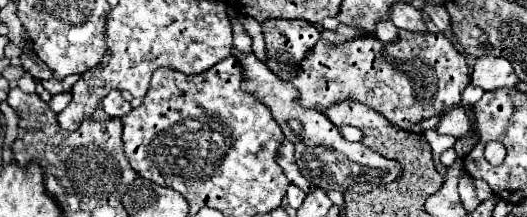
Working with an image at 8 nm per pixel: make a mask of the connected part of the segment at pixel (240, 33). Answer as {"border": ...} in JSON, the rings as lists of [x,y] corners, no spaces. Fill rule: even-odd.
{"border":[[[232,20],[232,30],[234,30],[234,48],[246,56],[252,54],[252,38],[238,20]]]}

